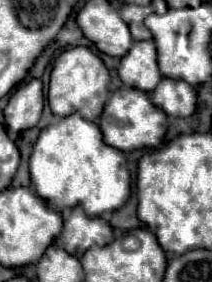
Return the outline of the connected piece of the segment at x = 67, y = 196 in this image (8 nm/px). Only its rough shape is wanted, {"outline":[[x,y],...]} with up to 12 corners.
{"outline":[[78,112],[46,126],[29,159],[58,212],[102,216],[130,198],[124,154]]}

